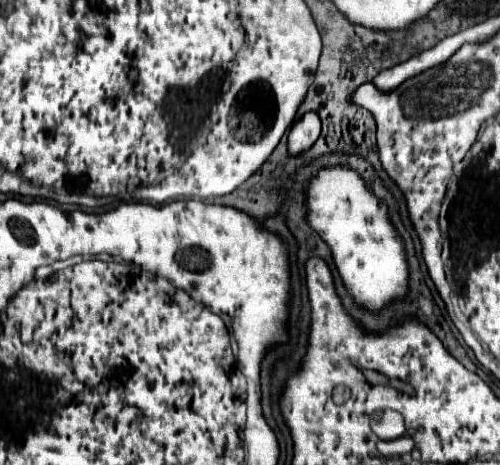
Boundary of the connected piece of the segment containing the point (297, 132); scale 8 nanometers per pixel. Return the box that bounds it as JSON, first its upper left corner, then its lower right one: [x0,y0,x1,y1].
[288,113,320,155]

